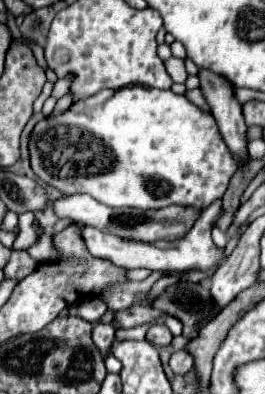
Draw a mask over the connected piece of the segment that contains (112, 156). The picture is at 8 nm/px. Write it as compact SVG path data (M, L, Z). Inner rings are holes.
M126 86L120 90L100 90L96 96L84 100L84 102L76 102L72 104L64 114L54 116L54 118L46 118L40 120L32 132L30 138L30 164L32 170L50 186L58 188L64 194L90 194L92 198L96 198L98 202L112 206L112 208L140 208L140 210L160 210L166 206L184 206L184 208L194 208L194 210L204 210L208 208L214 200L222 198L230 178L236 174L236 170L240 168L240 158L236 158L230 148L226 146L218 124L214 120L214 116L210 112L204 112L202 108L198 108L196 104L192 104L184 94L174 94L172 90L160 90L160 88L148 88L148 86Z

